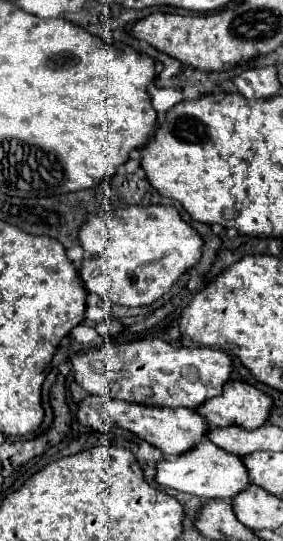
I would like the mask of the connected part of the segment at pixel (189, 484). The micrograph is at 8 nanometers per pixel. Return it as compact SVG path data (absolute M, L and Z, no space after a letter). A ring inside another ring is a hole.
M202 440L194 450L182 454L182 458L160 462L156 482L178 492L194 494L202 500L232 500L250 486L250 476L242 458L228 454L210 440Z

